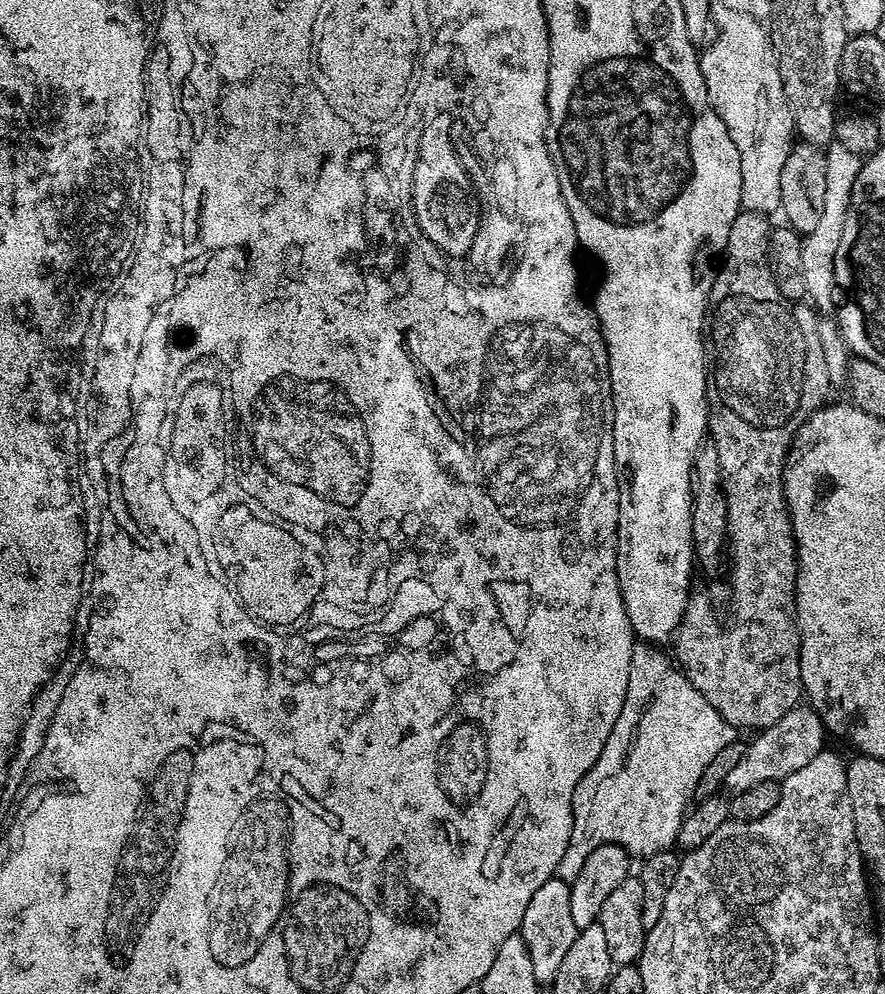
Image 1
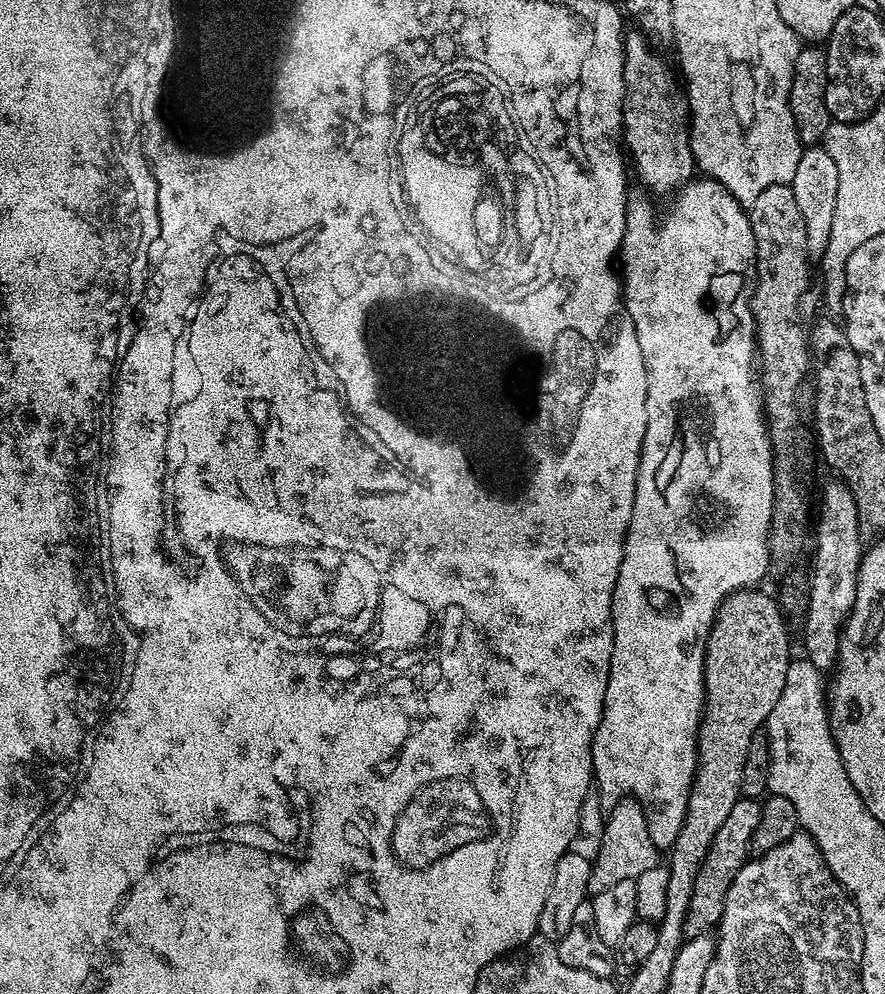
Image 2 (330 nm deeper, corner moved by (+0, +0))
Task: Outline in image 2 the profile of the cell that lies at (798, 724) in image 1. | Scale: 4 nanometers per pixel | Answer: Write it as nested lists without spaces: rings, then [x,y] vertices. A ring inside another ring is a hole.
[[[635,798],[620,800],[611,808],[610,815],[604,822],[602,846],[598,850],[596,859],[592,861],[590,882],[588,883],[589,893],[595,894],[607,890],[609,886],[614,886],[614,882],[636,881],[638,874],[661,863],[661,849],[657,848],[650,838],[641,812],[641,806]]]

